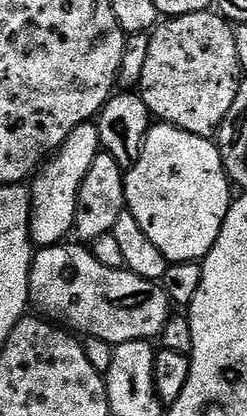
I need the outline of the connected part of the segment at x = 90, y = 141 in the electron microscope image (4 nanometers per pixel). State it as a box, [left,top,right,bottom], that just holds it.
[29,122,101,247]

